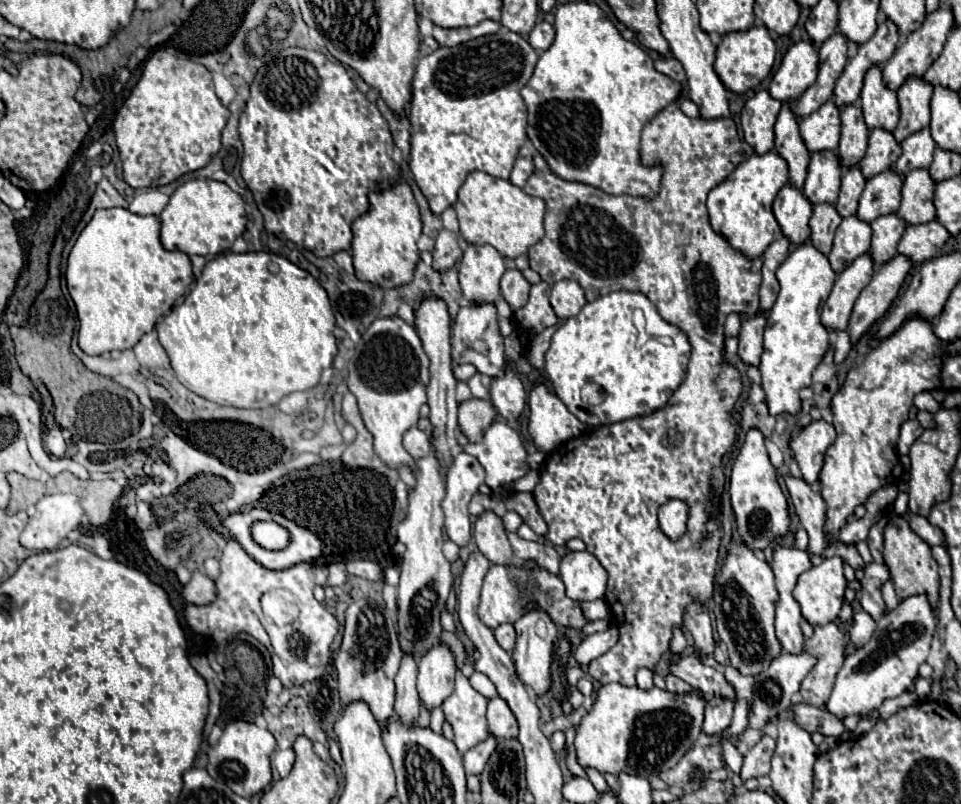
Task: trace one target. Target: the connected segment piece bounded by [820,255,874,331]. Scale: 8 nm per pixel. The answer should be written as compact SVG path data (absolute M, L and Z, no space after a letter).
M862 255L838 275L820 315L820 321L826 329L844 331L848 327L852 305L858 299L860 291L868 285L872 277L872 269L874 263L870 255Z

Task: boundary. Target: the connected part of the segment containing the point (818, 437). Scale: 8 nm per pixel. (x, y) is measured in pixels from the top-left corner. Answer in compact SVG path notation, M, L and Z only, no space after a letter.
M820 419L820 421L812 421L810 425L806 425L790 441L790 447L794 451L794 459L800 465L804 481L808 485L818 483L820 469L824 463L824 453L834 443L834 439L836 439L834 427Z

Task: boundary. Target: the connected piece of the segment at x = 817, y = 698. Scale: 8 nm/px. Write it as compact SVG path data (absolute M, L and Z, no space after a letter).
M836 623L818 625L814 627L814 635L808 641L804 641L804 645L808 653L816 655L818 663L808 673L808 677L800 687L800 693L804 697L802 701L814 707L822 707L832 691L836 671L840 671L844 663L844 649L846 649L844 631Z

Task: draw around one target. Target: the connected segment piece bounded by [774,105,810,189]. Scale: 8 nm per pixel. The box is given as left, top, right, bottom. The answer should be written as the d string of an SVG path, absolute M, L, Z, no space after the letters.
M788 105L782 107L778 121L774 125L774 151L788 163L788 183L796 189L802 189L806 173L808 173L808 159L810 151L804 147L798 131L798 119L794 117Z

